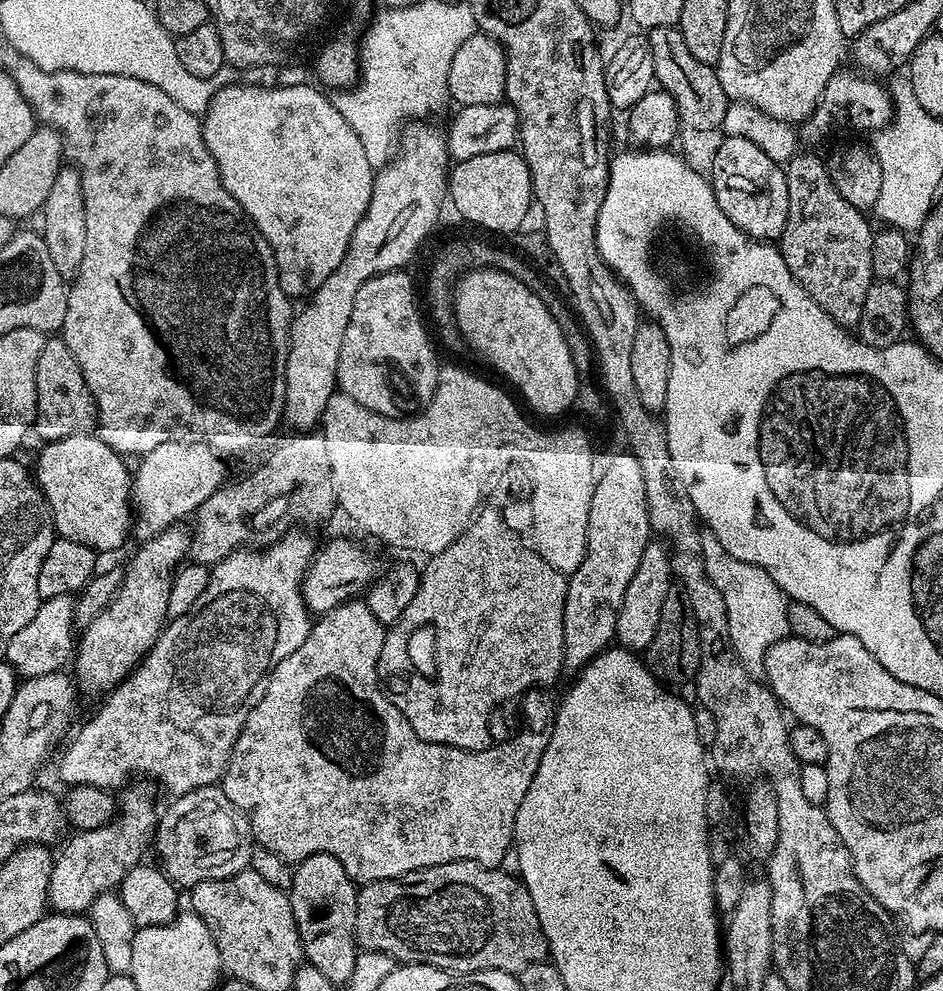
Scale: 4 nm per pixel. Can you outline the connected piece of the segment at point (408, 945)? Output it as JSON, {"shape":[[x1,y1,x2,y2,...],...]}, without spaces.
{"shape":[[455,860,438,866,423,868,400,876,396,880,375,880,373,884,363,885,356,893,356,942,361,949,384,952,400,964,429,964,435,968,445,968,447,972,485,972,497,968,499,972,519,974,523,968,531,964,541,963,548,956,548,943,544,937,542,926,538,922,538,910,534,910,534,898,526,890,519,875,500,872,499,867,487,868,473,860]]}

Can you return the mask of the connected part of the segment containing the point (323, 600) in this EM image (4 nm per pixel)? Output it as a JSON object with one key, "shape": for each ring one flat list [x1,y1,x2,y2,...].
{"shape":[[332,540,312,557,308,573,304,575,304,604,309,613,323,614,334,610,345,600,359,597,382,571,382,563,372,552,367,552,352,540]]}

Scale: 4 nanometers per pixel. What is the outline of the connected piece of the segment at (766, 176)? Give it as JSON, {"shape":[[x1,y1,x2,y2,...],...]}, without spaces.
{"shape":[[724,136,714,154,710,183,718,206,722,206,722,214,726,214,738,230,753,240,779,241,786,226,788,195,784,169,774,162,774,158,762,154,762,150,746,138]]}

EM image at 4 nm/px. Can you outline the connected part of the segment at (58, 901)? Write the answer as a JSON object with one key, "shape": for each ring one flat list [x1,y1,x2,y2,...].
{"shape":[[135,784,119,793,115,818,96,830,76,832,53,859,48,898,57,913,79,915,89,911,97,897,119,887,126,874,143,861,147,846,149,849,153,843,159,815,149,785]]}

